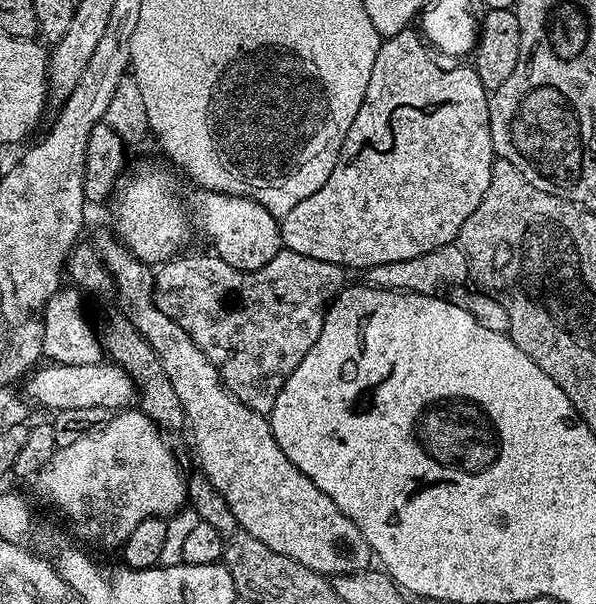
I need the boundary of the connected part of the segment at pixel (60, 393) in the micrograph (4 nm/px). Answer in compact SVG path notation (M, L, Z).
M100 361L93 365L51 363L46 366L40 366L30 372L26 380L26 383L28 382L26 398L32 404L35 402L48 407L51 413L58 413L65 409L93 409L94 407L106 407L108 411L115 413L120 409L130 408L136 398L137 388L131 379L131 374L116 363L110 361Z

